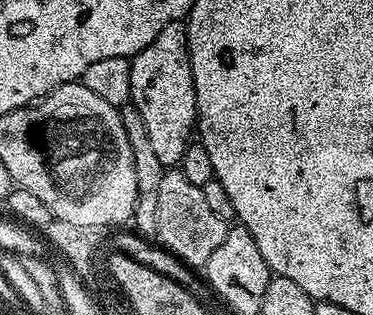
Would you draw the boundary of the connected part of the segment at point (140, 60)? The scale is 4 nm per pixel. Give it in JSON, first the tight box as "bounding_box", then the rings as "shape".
{"bounding_box":[131,20,197,169],"shape":[[[171,20],[145,46],[145,50],[138,52],[131,60],[131,99],[137,114],[141,114],[141,122],[145,122],[145,130],[149,130],[149,143],[157,154],[164,169],[174,169],[181,162],[187,147],[193,143],[193,133],[197,128],[197,117],[195,115],[195,83],[193,82],[193,66],[191,65],[191,55],[187,45],[187,26],[183,20]]]}

